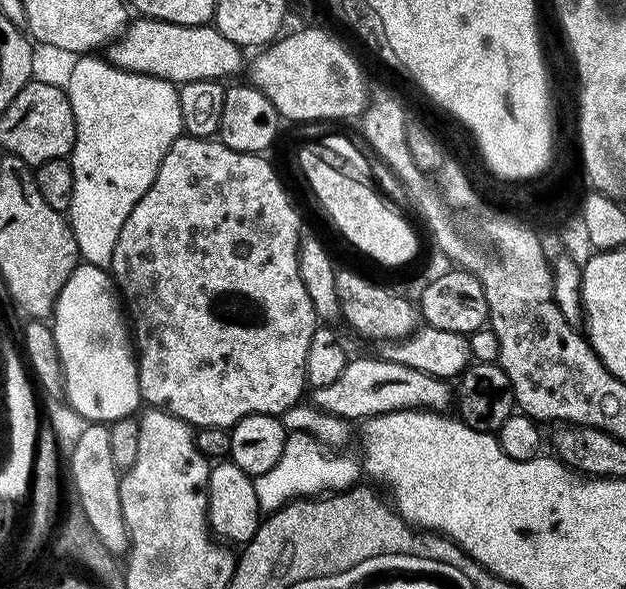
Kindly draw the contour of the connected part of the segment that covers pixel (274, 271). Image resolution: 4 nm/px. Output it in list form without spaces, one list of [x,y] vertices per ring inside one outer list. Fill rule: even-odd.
[[[179,136],[169,147],[165,159],[161,159],[161,167],[149,191],[145,191],[137,207],[133,207],[129,219],[125,219],[125,227],[121,227],[121,235],[117,239],[117,247],[109,266],[110,276],[125,302],[125,309],[133,326],[133,345],[137,350],[139,363],[140,398],[148,406],[161,409],[164,413],[172,413],[200,430],[227,431],[251,413],[282,415],[294,405],[300,404],[302,397],[299,396],[303,389],[308,388],[307,356],[313,331],[317,327],[317,318],[313,303],[309,303],[309,294],[305,292],[305,283],[301,283],[299,213],[295,210],[294,203],[287,198],[274,167],[265,158],[266,156],[258,153],[242,153],[230,149],[218,139]]]

